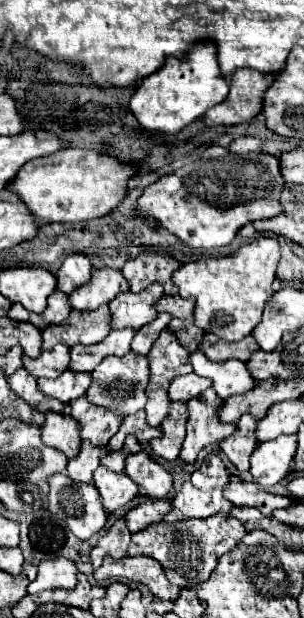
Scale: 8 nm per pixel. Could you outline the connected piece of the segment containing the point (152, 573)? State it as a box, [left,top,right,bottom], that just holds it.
[94,557,180,601]

